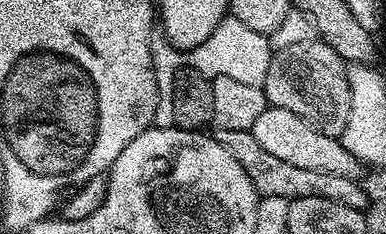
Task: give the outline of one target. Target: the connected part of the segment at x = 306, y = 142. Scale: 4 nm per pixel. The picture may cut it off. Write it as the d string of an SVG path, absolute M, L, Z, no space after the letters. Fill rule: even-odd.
M269 105L263 111L263 115L255 119L251 132L260 146L269 154L283 159L283 163L291 163L307 171L327 171L331 175L343 175L354 179L362 176L362 162L358 161L355 155L351 155L351 151L343 148L338 138L323 135L314 129L311 123L299 119L295 111L283 111L283 107Z

